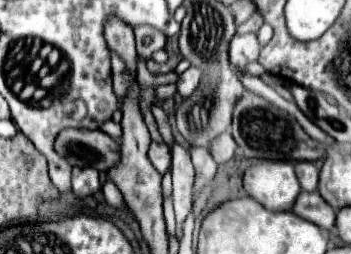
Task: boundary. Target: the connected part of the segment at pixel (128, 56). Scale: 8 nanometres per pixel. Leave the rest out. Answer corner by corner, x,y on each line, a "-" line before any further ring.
108,18
104,26
104,38
116,54
120,54
132,74
136,74
136,48
134,48
134,32
120,18

